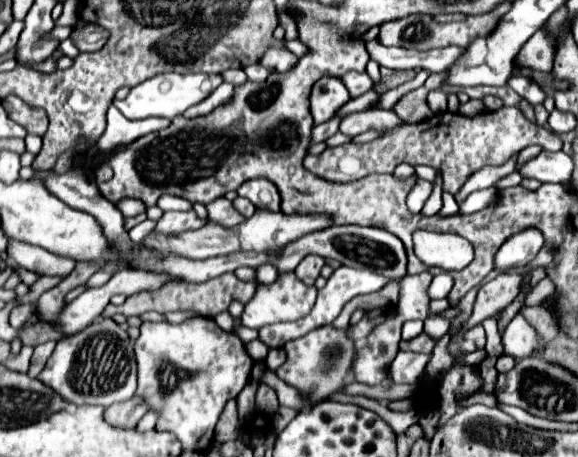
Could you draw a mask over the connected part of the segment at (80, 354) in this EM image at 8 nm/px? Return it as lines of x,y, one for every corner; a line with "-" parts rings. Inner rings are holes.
112,318
92,322
82,332
64,338
56,344
54,354
46,362
38,380
44,380
50,388
56,388
64,400
70,404
100,404
110,406
114,402
124,402
136,392
136,358
132,342
124,328
120,328

